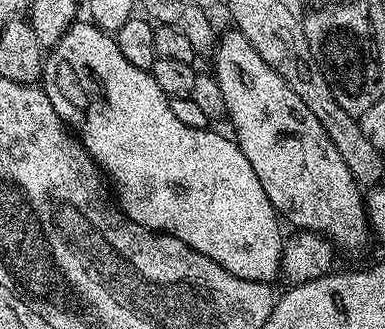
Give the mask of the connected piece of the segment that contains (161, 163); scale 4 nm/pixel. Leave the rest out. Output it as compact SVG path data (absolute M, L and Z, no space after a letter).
M85 19L78 20L72 25L63 35L63 39L59 39L59 43L48 50L43 74L43 88L47 99L51 99L51 107L55 107L55 111L61 116L62 121L81 140L81 145L101 166L107 174L108 180L112 184L114 181L118 185L117 193L115 189L116 200L119 202L121 210L130 219L143 227L152 229L154 233L169 233L173 237L178 237L183 243L187 243L187 247L199 251L199 255L207 255L207 259L215 259L215 263L219 263L219 267L223 267L223 271L231 271L231 275L239 275L239 279L270 283L278 280L283 248L282 222L279 220L279 214L274 209L271 199L267 199L267 191L263 191L263 183L259 183L259 175L255 175L251 163L247 163L247 155L243 155L238 149L236 140L230 139L228 136L225 138L221 133L213 133L212 128L196 129L183 124L175 115L175 111L171 111L169 106L171 99L161 90L159 83L155 83L152 72L127 63L123 51L119 51L116 40L104 29L100 29L98 25Z

